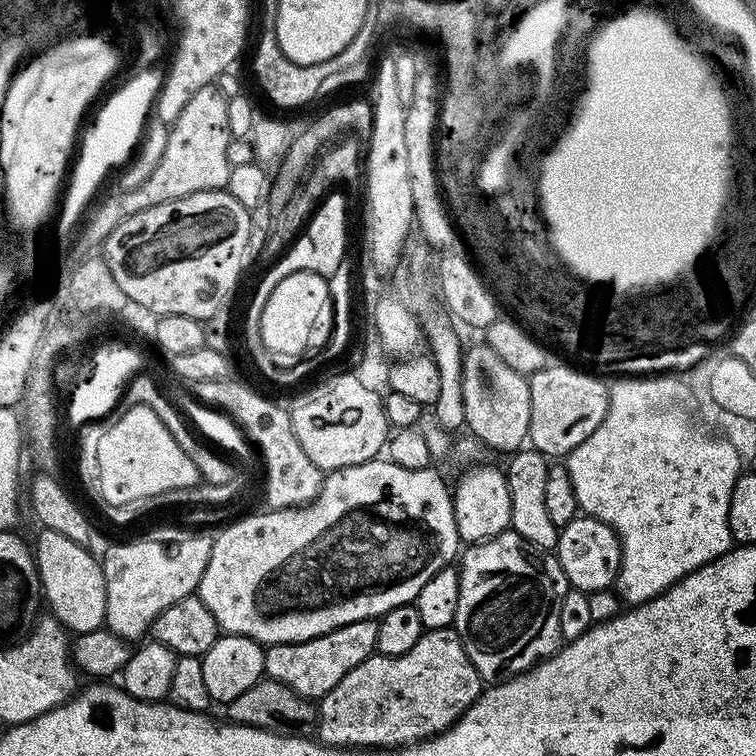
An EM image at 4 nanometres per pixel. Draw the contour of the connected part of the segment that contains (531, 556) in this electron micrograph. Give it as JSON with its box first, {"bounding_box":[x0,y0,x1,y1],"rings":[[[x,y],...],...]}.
{"bounding_box":[454,530,570,685],"rings":[[[509,530],[480,544],[467,545],[459,557],[458,571],[460,585],[454,627],[485,685],[501,684],[503,680],[521,676],[562,647],[558,617],[562,598],[566,598],[570,585],[558,558],[551,551],[536,548],[526,542],[526,538]]]}

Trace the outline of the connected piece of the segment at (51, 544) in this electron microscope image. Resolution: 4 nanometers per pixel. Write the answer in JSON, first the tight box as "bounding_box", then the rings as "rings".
{"bounding_box":[34,531,106,633],"rings":[[[41,531],[34,543],[36,568],[40,571],[42,600],[47,611],[69,633],[89,632],[104,624],[106,582],[104,565],[91,556],[85,545],[71,541],[64,534]]]}

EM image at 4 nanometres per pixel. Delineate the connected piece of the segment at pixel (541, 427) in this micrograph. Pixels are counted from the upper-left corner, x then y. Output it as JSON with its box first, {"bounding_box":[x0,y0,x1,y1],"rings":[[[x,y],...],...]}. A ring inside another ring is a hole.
{"bounding_box":[528,362,610,458],"rings":[[[549,362],[542,370],[533,372],[528,377],[530,386],[530,430],[528,440],[535,451],[542,453],[546,458],[564,458],[568,453],[578,447],[608,415],[608,397],[610,395],[609,385],[603,384],[596,376],[591,376],[588,372],[579,372],[576,368],[571,368],[568,364],[555,364]]]}

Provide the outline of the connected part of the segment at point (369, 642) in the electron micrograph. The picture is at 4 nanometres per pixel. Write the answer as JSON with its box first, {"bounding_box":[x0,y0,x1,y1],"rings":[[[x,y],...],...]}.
{"bounding_box":[264,619,378,698],"rings":[[[375,619],[350,622],[338,630],[328,632],[318,638],[293,644],[269,644],[264,650],[264,670],[267,679],[277,680],[300,696],[319,698],[334,690],[342,678],[358,662],[366,662],[376,652],[378,623]]]}

